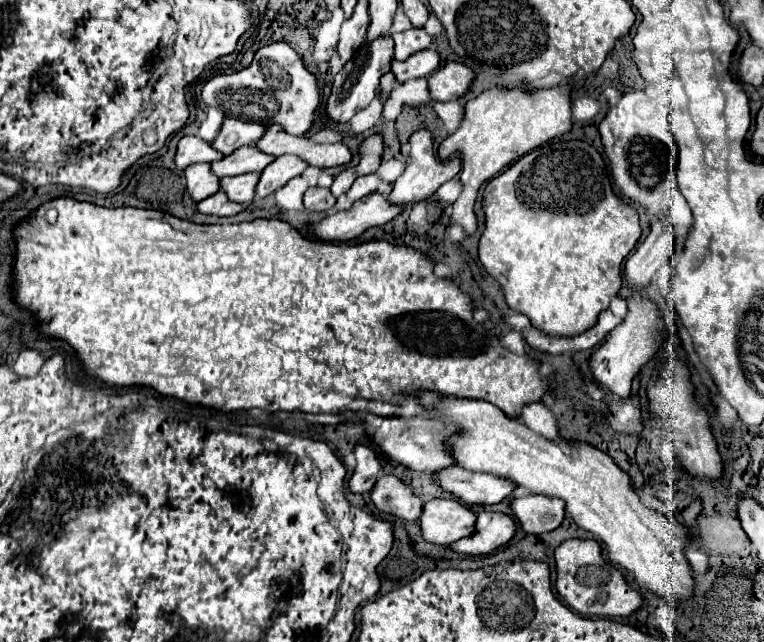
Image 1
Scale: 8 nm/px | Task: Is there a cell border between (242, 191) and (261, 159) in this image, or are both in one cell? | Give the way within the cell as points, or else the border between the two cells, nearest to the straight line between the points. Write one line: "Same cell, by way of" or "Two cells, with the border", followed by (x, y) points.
Two cells, with the border (219, 178), (243, 175), (244, 173), (249, 172), (260, 173)

